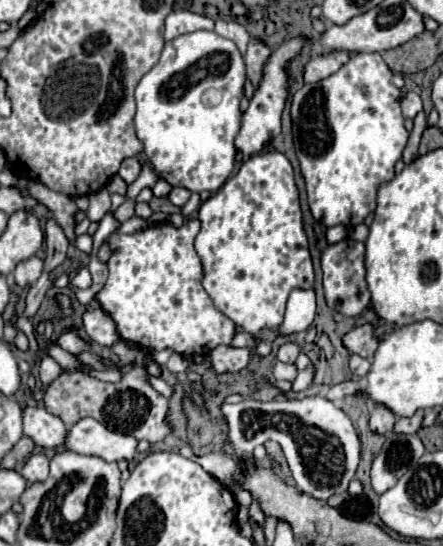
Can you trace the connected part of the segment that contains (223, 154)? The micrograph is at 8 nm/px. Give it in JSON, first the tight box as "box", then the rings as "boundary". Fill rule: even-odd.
{"box":[135,31,243,193],"boundary":[[[193,31],[165,43],[157,65],[139,81],[135,91],[135,133],[143,143],[157,177],[165,179],[171,187],[183,187],[193,193],[217,191],[227,181],[237,153],[233,139],[241,125],[239,103],[243,97],[243,85],[243,55],[231,39],[225,39],[215,31]]]}

